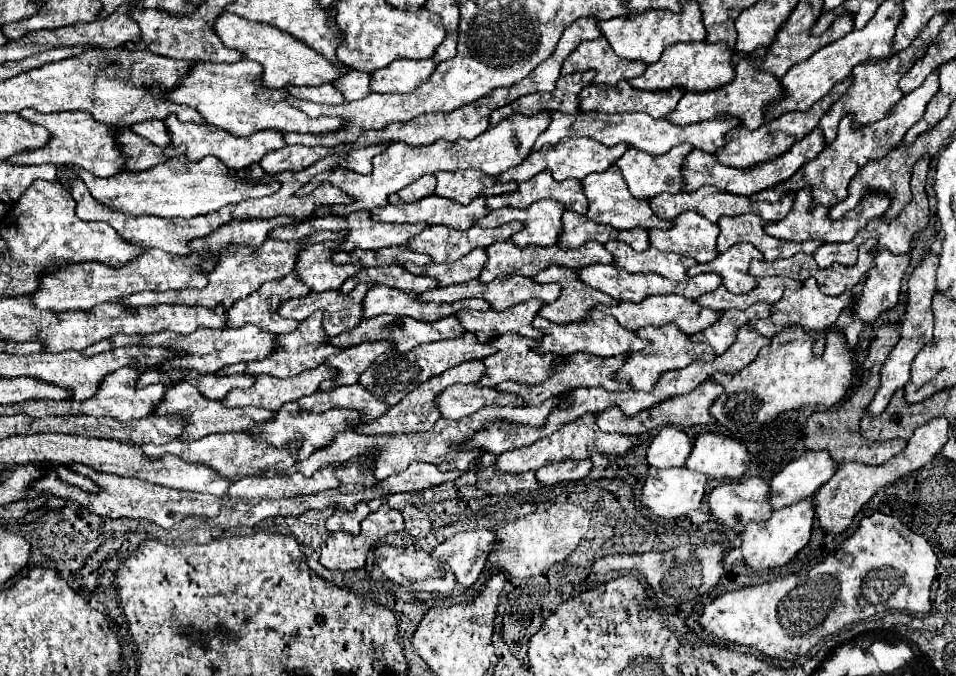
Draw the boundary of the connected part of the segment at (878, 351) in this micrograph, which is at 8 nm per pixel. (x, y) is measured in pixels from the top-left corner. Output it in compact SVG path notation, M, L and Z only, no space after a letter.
M899 324L883 326L877 332L877 338L871 342L869 356L863 364L863 370L865 370L863 386L849 400L845 400L841 406L831 408L831 410L823 410L823 412L813 412L809 416L809 422L805 426L805 434L807 434L805 446L807 446L807 450L819 450L821 448L821 450L829 450L831 458L837 460L837 462L863 462L863 464L883 464L889 458L893 458L893 456L897 456L899 452L905 450L907 440L895 438L895 440L885 440L885 442L873 442L873 440L865 440L861 436L861 430L859 430L859 420L861 420L863 412L867 410L867 406L871 404L871 400L873 400L873 396L879 388L879 370L885 364L889 352L899 342L899 336L901 336L901 326Z

